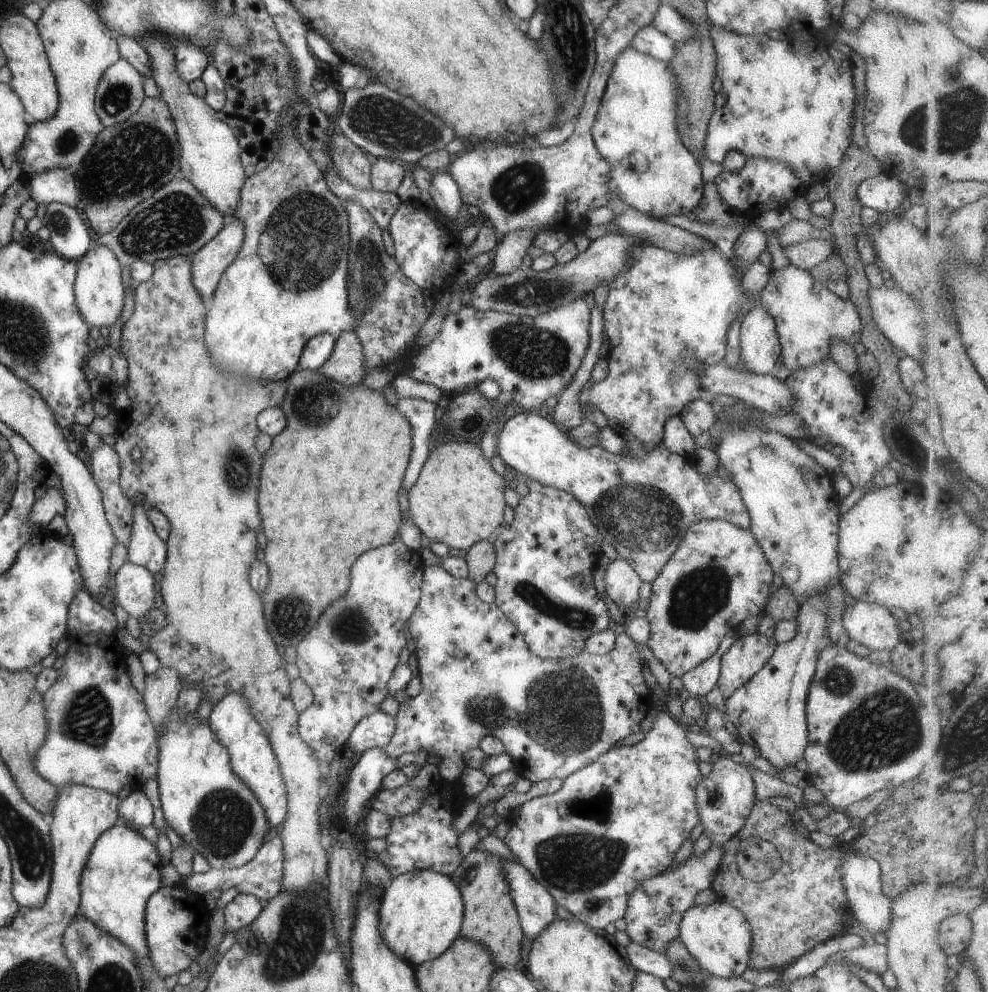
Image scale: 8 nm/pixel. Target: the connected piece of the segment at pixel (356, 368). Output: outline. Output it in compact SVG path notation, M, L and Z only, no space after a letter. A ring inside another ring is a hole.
M341 332L329 358L316 371L341 386L359 385L366 373L361 344L355 332Z

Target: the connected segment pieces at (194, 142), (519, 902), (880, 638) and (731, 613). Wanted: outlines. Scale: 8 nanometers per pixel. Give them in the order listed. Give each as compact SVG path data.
M161 34L161 38L145 36L139 40L139 44L149 56L151 78L161 92L161 99L168 106L175 125L180 154L176 177L189 180L217 212L224 214L226 219L232 218L246 176L240 161L241 150L231 127L217 118L216 112L205 104L204 99L193 96L188 84L179 78L175 72L173 43L165 40Z
M505 858L501 860L501 874L509 888L523 936L533 940L541 930L545 930L545 926L549 926L549 922L556 919L556 902L519 861L509 861Z
M856 600L853 605L844 604L841 626L847 636L869 650L891 650L901 640L903 624L891 616L883 605Z
M703 519L689 524L675 552L651 581L651 594L645 610L649 623L647 648L671 677L685 674L709 658L723 636L730 630L737 630L745 618L763 614L772 578L771 567L749 529L743 530L721 519Z

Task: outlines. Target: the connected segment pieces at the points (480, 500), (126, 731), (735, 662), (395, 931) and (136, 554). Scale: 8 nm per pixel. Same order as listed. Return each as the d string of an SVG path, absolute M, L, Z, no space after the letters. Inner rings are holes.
M439 443L430 449L413 486L408 488L407 513L430 542L466 550L500 529L505 486L503 478L493 471L477 443Z
M91 632L78 637L69 636L66 652L63 664L56 670L57 680L42 694L47 734L33 758L37 774L57 788L76 784L104 790L115 796L122 789L142 791L145 780L156 776L158 744L155 726L147 716L142 696L131 685L121 645L115 636Z
M758 632L738 636L720 658L720 673L716 688L729 698L738 686L745 684L771 658L775 639Z
M429 869L412 870L395 876L379 896L377 926L385 946L413 967L443 954L455 938L463 918L459 890L450 877Z
M133 506L133 520L127 543L127 561L142 566L154 575L162 572L166 559L166 542L155 534L151 523L147 520L146 506Z

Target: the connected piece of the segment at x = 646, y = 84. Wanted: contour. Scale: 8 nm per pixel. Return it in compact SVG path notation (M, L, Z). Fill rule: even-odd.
M625 47L613 60L596 117L590 132L595 148L609 162L607 179L608 191L623 204L637 209L643 214L651 214L656 219L665 216L688 213L701 200L704 183L701 181L701 168L697 159L683 146L677 136L677 78L668 62L655 60Z

